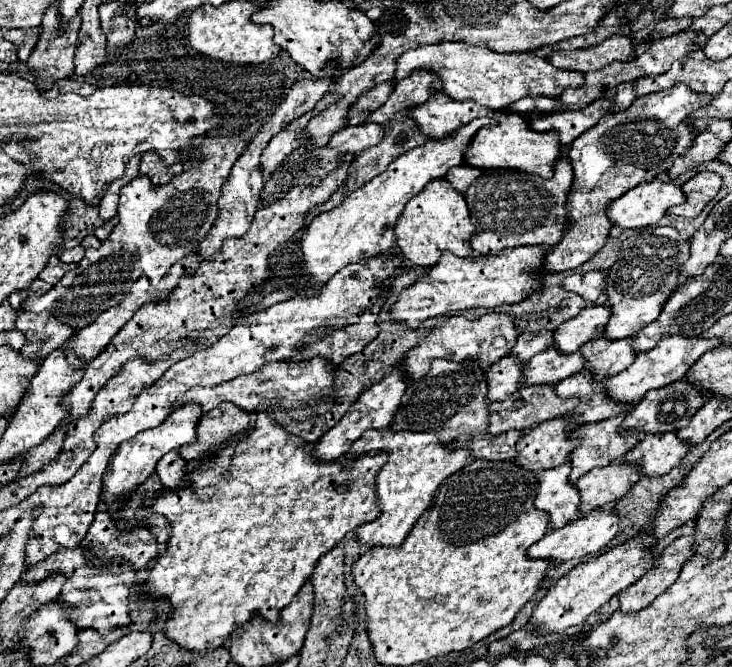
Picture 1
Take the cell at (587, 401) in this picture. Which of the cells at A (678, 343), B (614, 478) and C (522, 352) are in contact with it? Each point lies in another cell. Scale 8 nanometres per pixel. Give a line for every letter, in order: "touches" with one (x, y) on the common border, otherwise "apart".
A: touches (614, 400)
B: apart
C: apart

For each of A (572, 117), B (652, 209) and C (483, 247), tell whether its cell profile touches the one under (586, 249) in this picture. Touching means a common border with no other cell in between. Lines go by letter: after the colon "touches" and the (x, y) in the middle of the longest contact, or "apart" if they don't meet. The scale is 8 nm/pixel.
A: touches (587, 130)
B: touches (621, 196)
C: touches (567, 198)

